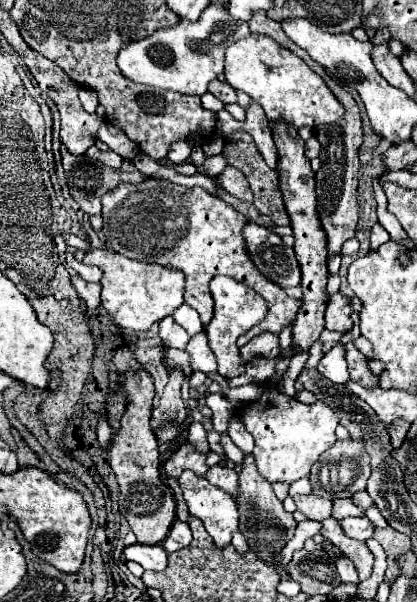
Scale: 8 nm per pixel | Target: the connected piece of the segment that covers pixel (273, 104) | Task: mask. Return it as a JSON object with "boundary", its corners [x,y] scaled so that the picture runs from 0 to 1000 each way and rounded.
{"boundary":[[[602,53],[597,60],[588,60],[588,66],[564,66],[540,86],[540,130],[559,146],[583,150],[607,166],[621,169],[650,206],[679,199],[693,209],[703,209],[707,216],[722,216],[727,209],[755,213],[770,206],[799,206],[813,196],[823,196],[823,189],[827,189],[823,173],[813,173],[813,166],[799,159],[799,153],[784,146],[784,140],[717,93],[707,93],[703,86],[693,86],[674,73],[664,73],[650,60]]]}

